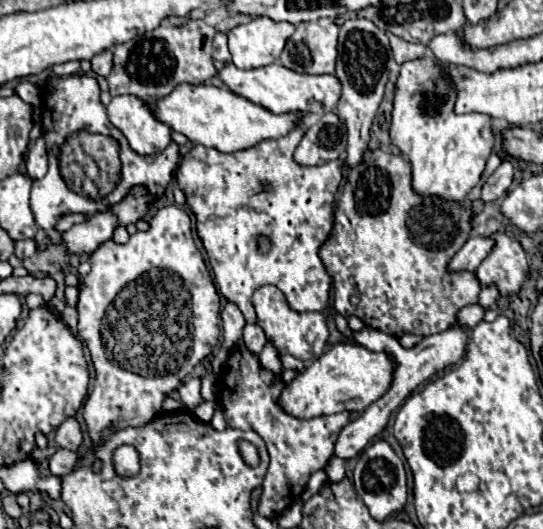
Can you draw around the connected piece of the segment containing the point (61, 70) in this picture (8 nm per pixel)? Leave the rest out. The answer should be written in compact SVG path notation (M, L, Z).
M64 62L64 64L56 64L54 68L52 68L52 72L56 74L56 76L72 76L72 74L76 74L80 70L80 62Z

